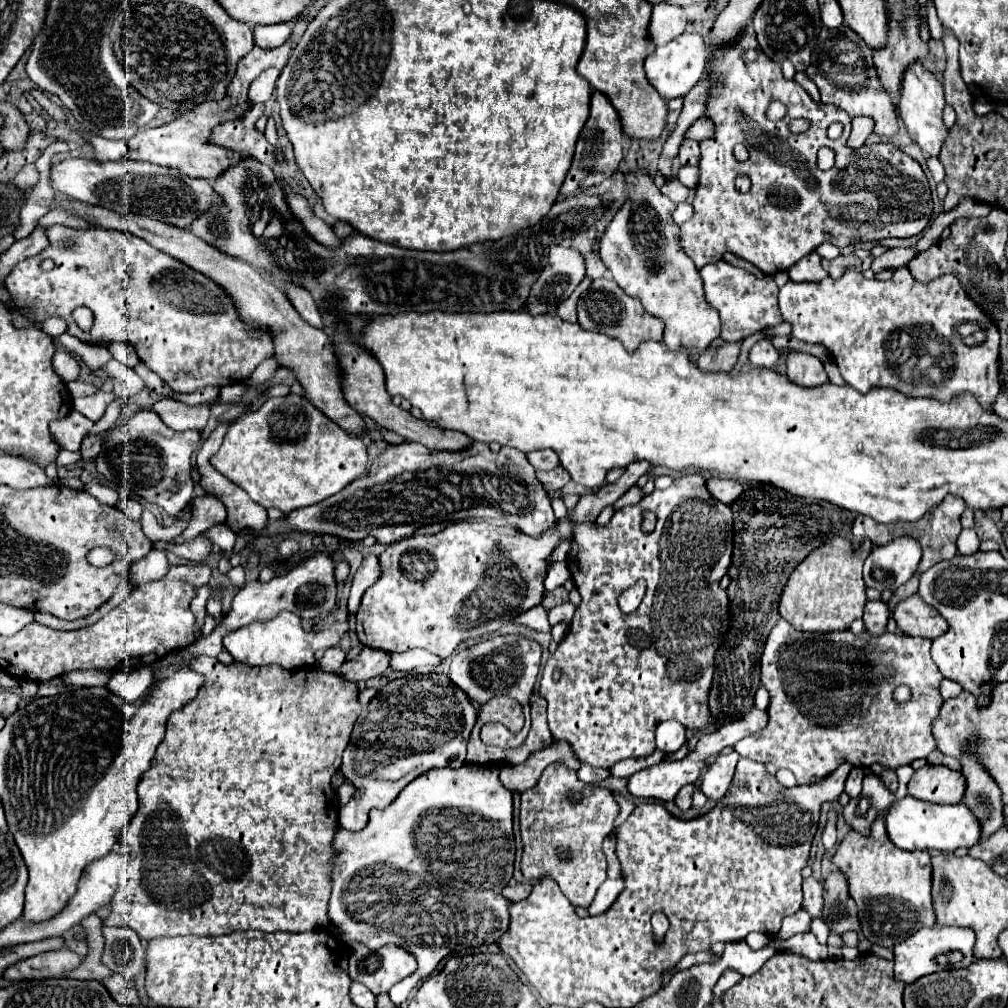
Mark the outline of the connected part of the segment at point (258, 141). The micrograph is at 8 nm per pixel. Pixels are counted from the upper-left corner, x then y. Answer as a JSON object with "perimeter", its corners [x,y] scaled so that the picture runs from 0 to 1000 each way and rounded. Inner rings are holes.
{"perimeter":[[[253,104],[245,116],[235,118],[235,120],[223,120],[219,124],[215,124],[211,128],[209,140],[233,150],[243,150],[249,152],[249,156],[253,156],[255,160],[273,166],[275,158],[273,158],[273,146],[263,138],[261,132],[257,132],[253,128],[253,120],[257,116],[261,116],[261,106],[263,104]]]}

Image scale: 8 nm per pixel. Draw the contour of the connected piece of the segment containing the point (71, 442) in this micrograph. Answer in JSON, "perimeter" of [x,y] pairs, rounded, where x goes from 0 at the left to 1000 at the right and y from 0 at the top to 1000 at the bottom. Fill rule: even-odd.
{"perimeter":[[[68,410],[66,414],[51,420],[51,432],[55,434],[55,439],[59,445],[76,447],[78,439],[86,432],[86,426],[92,424],[92,418],[82,414],[80,410]]]}

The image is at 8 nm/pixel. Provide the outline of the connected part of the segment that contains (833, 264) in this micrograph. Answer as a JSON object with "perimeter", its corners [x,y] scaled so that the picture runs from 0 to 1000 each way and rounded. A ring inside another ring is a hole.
{"perimeter":[[[840,251],[840,253],[832,253],[832,255],[824,257],[824,259],[815,256],[814,263],[818,265],[818,269],[826,277],[832,277],[840,267],[854,267],[854,257],[848,255],[846,251]]]}

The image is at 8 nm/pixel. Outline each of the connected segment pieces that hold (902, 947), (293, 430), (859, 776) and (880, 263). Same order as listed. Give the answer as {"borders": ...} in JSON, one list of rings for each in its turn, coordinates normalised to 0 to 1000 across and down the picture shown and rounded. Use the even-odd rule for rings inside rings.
{"borders":[[[[926,918],[926,920],[916,920],[912,922],[906,930],[894,934],[888,938],[888,971],[896,975],[906,975],[912,969],[920,965],[928,965],[934,961],[949,961],[949,959],[959,959],[967,953],[965,947],[965,938],[967,938],[967,924],[965,922],[955,922],[955,920],[936,920],[936,918]],[[941,943],[953,943],[955,951],[951,955],[939,955],[932,957],[930,947],[941,945]]],[[[289,390],[285,394],[269,394],[255,410],[237,414],[233,422],[227,424],[219,445],[209,453],[209,461],[227,477],[245,487],[253,499],[261,501],[263,505],[275,503],[287,509],[313,501],[358,473],[364,463],[364,445],[356,434],[346,432],[332,418],[322,414],[322,410],[318,410],[307,396]]],[[[846,761],[842,771],[840,771],[840,777],[838,777],[838,787],[842,791],[852,791],[854,775],[856,775],[856,763],[854,761]]],[[[902,245],[902,247],[882,247],[874,255],[866,257],[864,267],[866,267],[866,271],[878,269],[878,267],[890,267],[890,265],[900,263],[908,253],[912,253],[912,249],[908,245]]]]}

